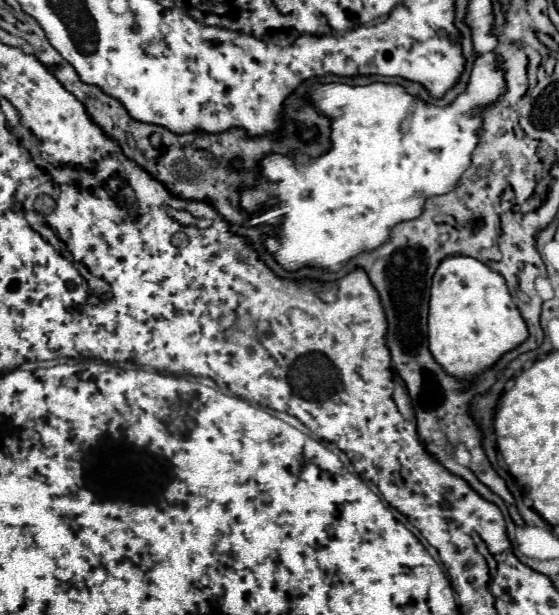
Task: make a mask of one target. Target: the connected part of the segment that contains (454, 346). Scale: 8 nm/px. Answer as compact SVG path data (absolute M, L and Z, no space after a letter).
M448 256L438 264L430 290L428 342L434 360L448 374L468 382L526 338L526 322L512 302L504 276L472 256Z

